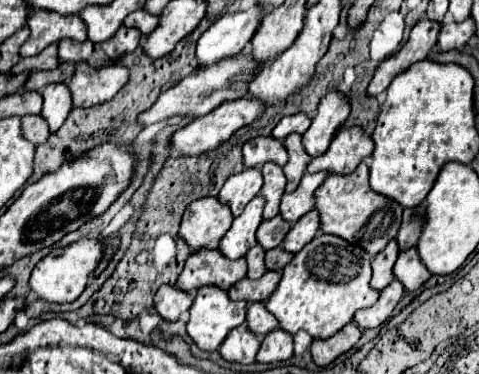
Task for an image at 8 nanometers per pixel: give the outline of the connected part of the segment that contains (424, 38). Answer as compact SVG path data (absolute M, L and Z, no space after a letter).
M422 18L416 22L416 26L410 32L408 42L400 48L400 52L394 52L386 62L382 62L368 86L368 94L376 96L380 92L384 92L390 82L396 78L396 74L404 72L410 64L424 60L428 56L428 52L436 46L438 42L438 34L440 34L442 24L430 18Z

